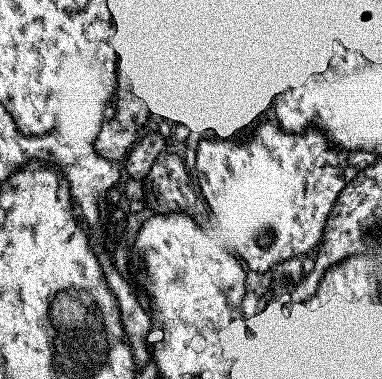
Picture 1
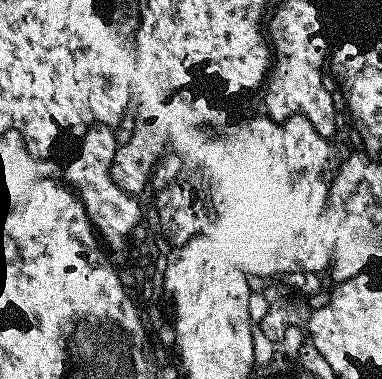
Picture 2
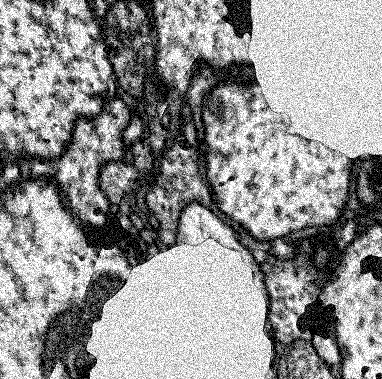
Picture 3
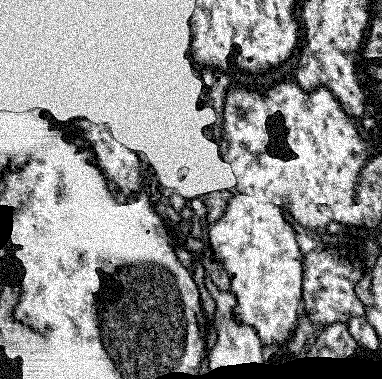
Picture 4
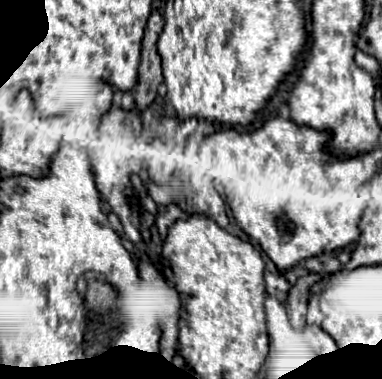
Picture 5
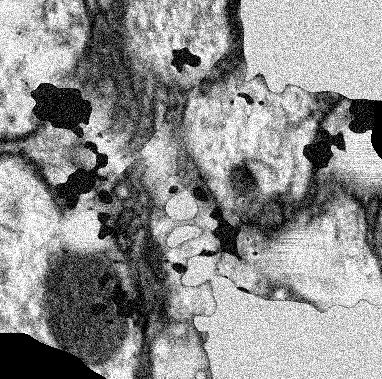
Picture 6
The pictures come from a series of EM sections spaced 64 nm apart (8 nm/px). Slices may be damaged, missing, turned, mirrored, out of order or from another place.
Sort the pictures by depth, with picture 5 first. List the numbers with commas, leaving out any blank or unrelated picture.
5, 1, 2, 6, 4, 3

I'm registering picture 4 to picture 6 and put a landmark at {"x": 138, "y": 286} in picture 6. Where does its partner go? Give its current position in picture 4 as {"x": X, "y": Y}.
{"x": 198, "y": 298}

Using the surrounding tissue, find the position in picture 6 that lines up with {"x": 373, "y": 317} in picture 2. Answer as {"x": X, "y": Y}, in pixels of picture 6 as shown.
{"x": 347, "y": 255}

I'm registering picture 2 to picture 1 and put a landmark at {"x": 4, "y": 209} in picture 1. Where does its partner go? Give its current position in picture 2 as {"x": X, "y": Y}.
{"x": 14, "y": 241}

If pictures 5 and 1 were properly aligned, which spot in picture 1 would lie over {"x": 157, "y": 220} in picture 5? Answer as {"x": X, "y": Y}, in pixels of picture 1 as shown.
{"x": 125, "y": 218}

